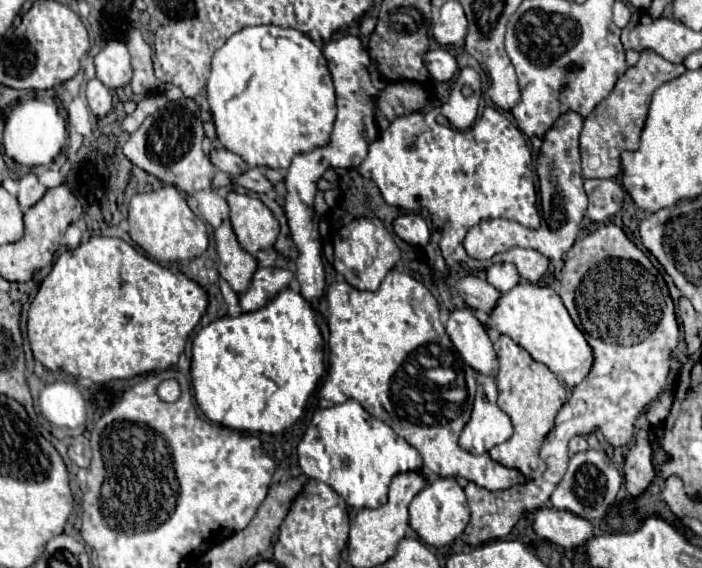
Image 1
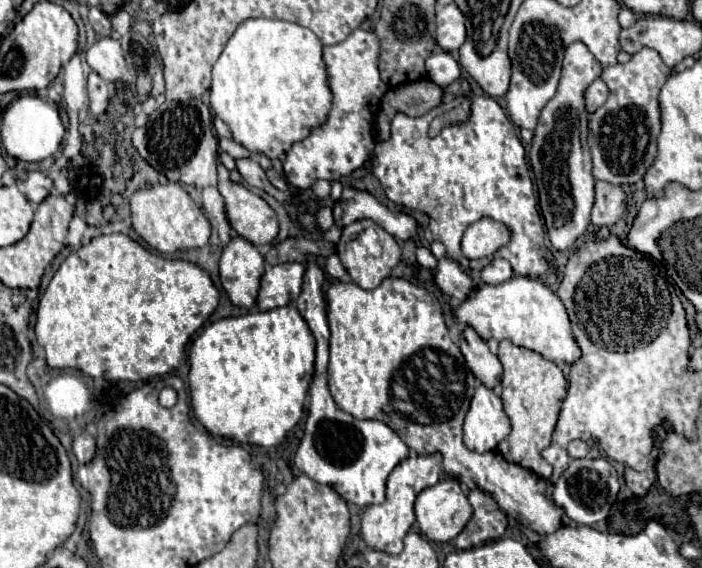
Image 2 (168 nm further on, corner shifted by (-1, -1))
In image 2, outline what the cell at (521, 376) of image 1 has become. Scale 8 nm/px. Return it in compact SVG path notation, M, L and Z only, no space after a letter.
M501 341L499 343L499 361L503 363L503 405L505 413L511 419L511 433L499 443L499 453L511 461L519 463L521 467L527 467L535 471L539 477L549 479L551 477L551 465L541 457L541 451L549 447L551 435L559 417L561 403L567 395L567 381L563 377L563 371L543 355L517 347L511 341Z

